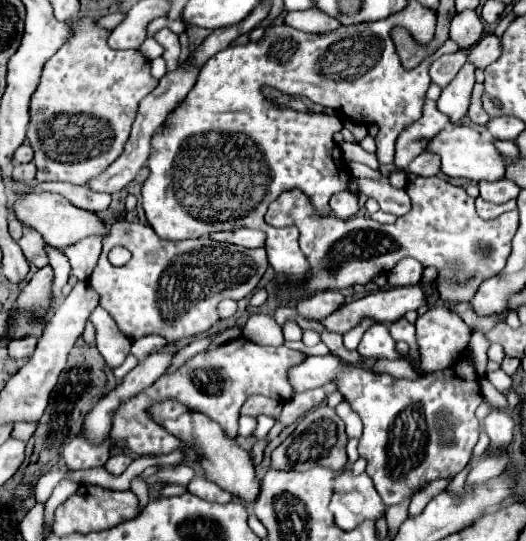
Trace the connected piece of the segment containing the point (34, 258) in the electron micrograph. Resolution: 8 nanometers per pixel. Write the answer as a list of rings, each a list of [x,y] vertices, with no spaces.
[[[26,230],[24,236],[18,240],[18,244],[20,244],[20,248],[22,248],[22,252],[24,252],[24,256],[28,258],[30,264],[34,264],[36,268],[44,268],[48,264],[48,258],[46,258],[46,254],[42,250],[44,240],[42,240],[42,236],[38,232]]]

